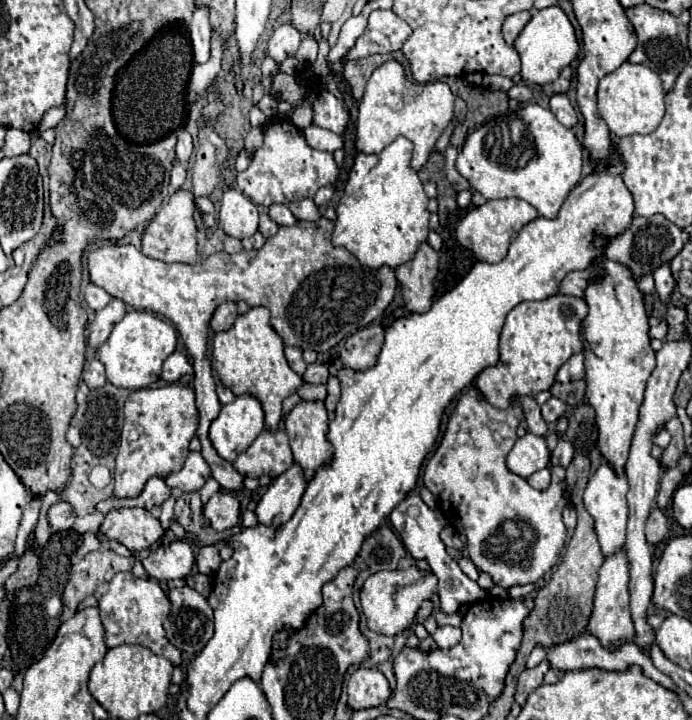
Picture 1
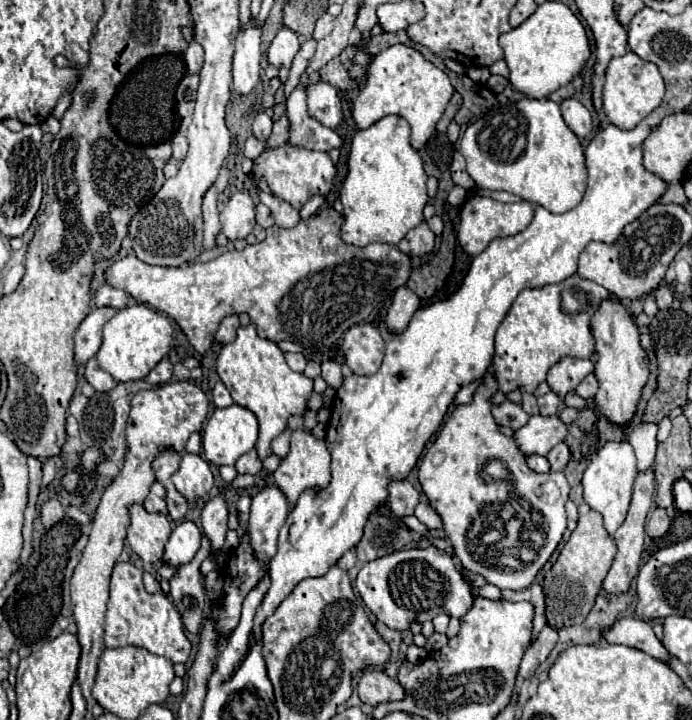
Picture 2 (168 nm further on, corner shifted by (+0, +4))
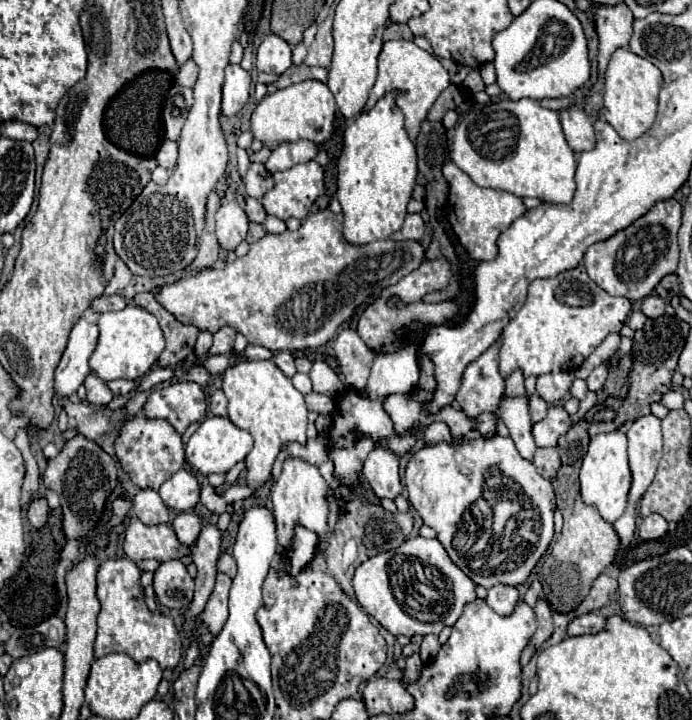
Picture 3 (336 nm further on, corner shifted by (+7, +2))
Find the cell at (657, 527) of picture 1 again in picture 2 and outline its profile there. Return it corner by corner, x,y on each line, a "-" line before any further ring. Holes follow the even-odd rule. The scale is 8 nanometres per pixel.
656,507
656,509
650,513
648,521
646,521
646,535
652,537
652,539
658,539
658,537
666,535
668,529
670,529
670,517
666,515
664,509

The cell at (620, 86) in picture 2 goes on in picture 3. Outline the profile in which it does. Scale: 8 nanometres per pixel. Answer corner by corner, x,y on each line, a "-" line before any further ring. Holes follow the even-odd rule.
617,49
605,73
605,89
603,89
605,121
613,125
615,131
627,141
641,137
655,121
657,95
661,91
661,85
663,85
663,75
651,61
635,55
631,49

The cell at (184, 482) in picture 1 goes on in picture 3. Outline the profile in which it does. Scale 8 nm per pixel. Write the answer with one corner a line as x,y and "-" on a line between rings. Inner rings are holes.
179,469
161,487
159,495
163,503
175,511
191,511
199,501
199,483
189,469

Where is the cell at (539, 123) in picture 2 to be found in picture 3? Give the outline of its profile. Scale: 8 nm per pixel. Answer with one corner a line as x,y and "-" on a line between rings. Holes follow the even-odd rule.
499,99
481,109
471,109
455,129
453,155
451,161
471,177
471,181
479,187
493,187
509,191
517,197
537,197
547,203
569,203
573,199
575,189
575,153
569,149
565,135
561,131
559,115
551,109
539,105
533,99

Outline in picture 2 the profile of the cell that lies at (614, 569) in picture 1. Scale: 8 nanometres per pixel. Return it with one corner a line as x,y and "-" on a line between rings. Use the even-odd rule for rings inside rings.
652,469
652,471
646,471
644,475
638,475
636,477
634,495
632,495
632,503
630,503
630,509
628,509
628,517
620,525
620,529
612,535
614,541
616,541
616,549
618,551
614,555
614,561
612,561
612,567
610,567
608,575
606,575
606,579
602,581
602,589
604,589
604,593
606,593
608,599
626,593
630,589
630,585
634,583
636,575
638,575
640,555
642,555
642,545
644,545
644,521
646,521
648,509
652,505
654,493
656,493
656,487
654,487
654,469

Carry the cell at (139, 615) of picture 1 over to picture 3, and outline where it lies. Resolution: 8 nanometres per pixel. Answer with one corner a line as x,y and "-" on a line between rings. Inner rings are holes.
111,559
103,561
97,571
97,599
101,611
97,615
97,639
95,639
95,659
107,653
127,653
133,661
141,663
155,659
161,669
173,669
181,659
181,637
175,623
167,615
153,615
143,599
143,589
139,587
139,567
131,559

